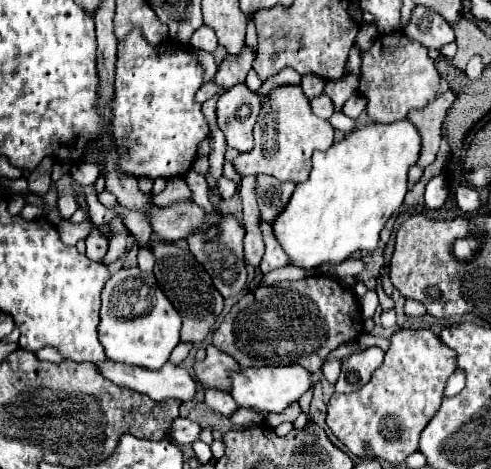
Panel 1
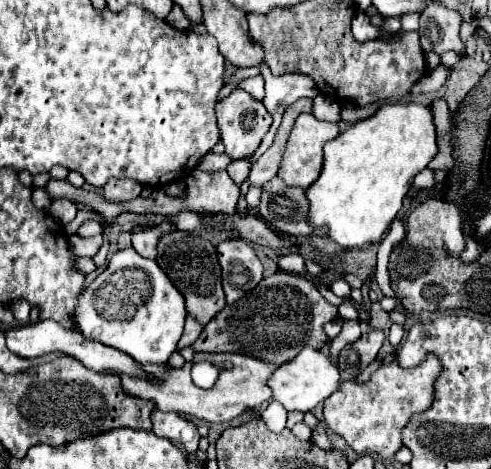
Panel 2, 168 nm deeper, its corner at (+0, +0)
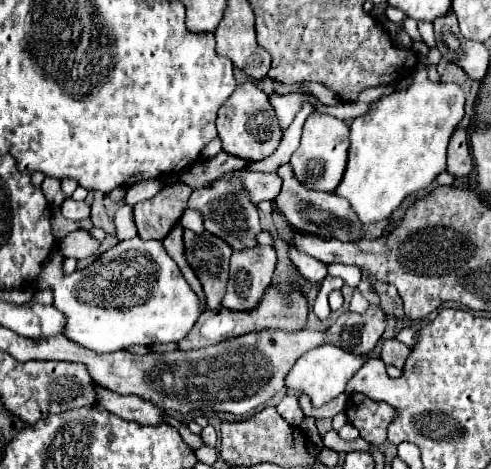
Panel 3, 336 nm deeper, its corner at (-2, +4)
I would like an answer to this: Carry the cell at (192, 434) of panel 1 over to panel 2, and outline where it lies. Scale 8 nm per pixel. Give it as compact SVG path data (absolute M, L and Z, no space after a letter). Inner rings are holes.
M153 409L151 413L151 431L159 437L167 437L179 445L183 445L187 449L187 453L195 453L197 451L197 445L199 445L199 433L197 433L197 427L183 419L181 415L177 413L163 413L159 409Z

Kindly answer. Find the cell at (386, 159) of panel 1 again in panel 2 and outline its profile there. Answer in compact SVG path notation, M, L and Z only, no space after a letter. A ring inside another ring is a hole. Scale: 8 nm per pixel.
M407 103L407 105L383 105L377 113L365 121L349 125L333 141L325 145L325 163L319 179L305 191L311 201L309 223L313 227L329 227L329 237L343 249L359 249L381 241L391 221L403 205L403 197L409 193L413 179L423 171L437 155L437 137L433 125L431 105Z

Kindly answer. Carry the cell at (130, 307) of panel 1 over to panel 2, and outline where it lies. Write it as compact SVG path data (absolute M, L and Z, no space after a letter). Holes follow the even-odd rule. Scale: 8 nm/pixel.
M133 247L117 251L107 269L89 283L75 309L81 335L131 355L139 363L167 363L185 325L185 299L153 259L141 257Z

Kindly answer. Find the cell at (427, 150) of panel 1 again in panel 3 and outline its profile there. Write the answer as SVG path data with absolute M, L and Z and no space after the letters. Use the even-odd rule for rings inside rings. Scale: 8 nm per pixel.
M457 127L451 135L449 141L449 151L447 151L447 171L457 177L469 175L473 169L473 159L469 153L467 145L467 133L463 127Z

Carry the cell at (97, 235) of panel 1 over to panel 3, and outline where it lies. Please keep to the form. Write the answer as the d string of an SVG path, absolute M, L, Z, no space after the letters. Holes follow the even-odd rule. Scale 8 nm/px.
M79 229L69 233L61 243L59 243L59 251L63 257L73 257L73 259L87 259L93 255L99 255L99 247L101 247L101 239L95 239L91 235L91 231Z

